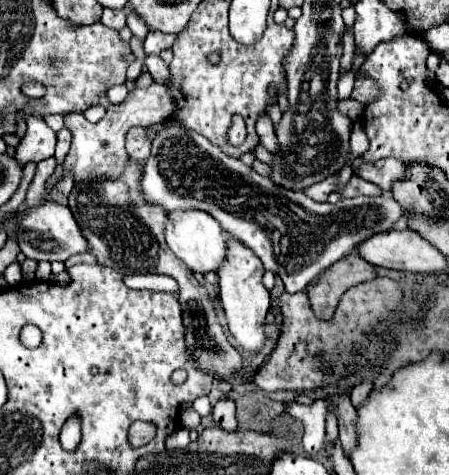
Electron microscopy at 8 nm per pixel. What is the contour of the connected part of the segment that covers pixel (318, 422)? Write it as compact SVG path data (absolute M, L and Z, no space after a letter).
M316 399L312 405L300 405L300 403L286 403L286 413L290 413L294 419L304 423L304 433L308 441L302 441L306 455L316 455L324 447L326 437L326 411L328 405L322 399Z

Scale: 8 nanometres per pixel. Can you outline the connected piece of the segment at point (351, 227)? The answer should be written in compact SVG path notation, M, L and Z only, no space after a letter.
M174 117L162 123L162 131L154 137L152 155L144 161L144 177L142 177L142 191L148 203L162 205L166 211L174 209L202 209L210 213L226 233L240 239L246 247L250 247L264 263L266 269L274 271L282 277L286 285L286 293L304 291L306 285L320 275L326 267L354 251L362 241L372 237L374 233L390 231L392 223L402 217L402 207L396 199L388 195L380 197L354 197L344 199L334 205L330 203L314 203L302 191L290 191L284 187L274 185L268 177L258 175L252 167L244 161L226 155L216 145L208 143L196 131L188 131L174 123Z

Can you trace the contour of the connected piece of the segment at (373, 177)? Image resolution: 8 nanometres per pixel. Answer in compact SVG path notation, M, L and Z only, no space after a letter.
M356 157L356 159L352 159L352 171L354 171L354 175L378 185L382 191L390 191L392 183L396 179L406 177L404 163L400 163L398 159L366 163L362 157Z

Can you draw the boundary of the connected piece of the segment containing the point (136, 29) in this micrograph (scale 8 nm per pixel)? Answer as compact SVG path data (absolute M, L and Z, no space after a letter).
M128 9L128 23L126 23L126 25L130 27L130 31L132 31L136 37L140 37L140 39L144 41L146 33L148 33L148 27L146 27L146 23L138 17L138 13L134 13L132 9Z

